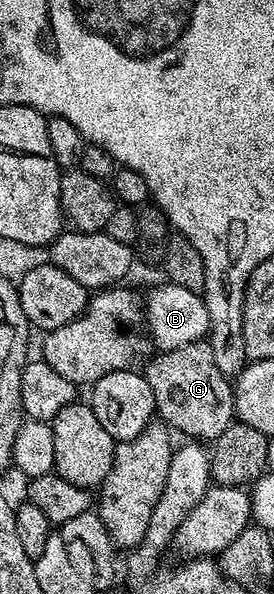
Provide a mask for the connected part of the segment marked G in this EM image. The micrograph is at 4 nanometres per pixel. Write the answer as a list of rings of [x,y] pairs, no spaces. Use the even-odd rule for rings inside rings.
[[[203,339],[196,343],[188,343],[184,347],[176,347],[167,353],[159,352],[158,357],[151,356],[145,362],[144,375],[148,379],[148,387],[152,387],[154,408],[157,416],[170,426],[175,434],[183,433],[183,438],[193,439],[198,443],[212,443],[235,420],[234,391],[231,382],[216,367],[212,360],[212,347],[209,340]]]

